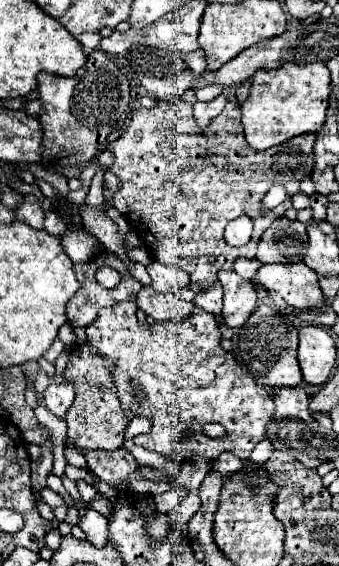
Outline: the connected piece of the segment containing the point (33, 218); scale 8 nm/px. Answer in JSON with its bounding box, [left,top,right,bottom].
[16,194,44,228]

